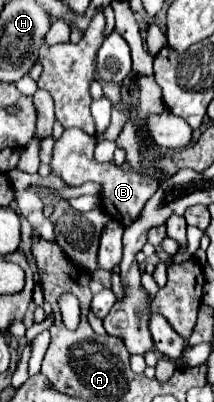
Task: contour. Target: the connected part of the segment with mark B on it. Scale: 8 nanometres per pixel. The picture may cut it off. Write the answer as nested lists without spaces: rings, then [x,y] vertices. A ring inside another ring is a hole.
[[[67,128],[63,132],[63,136],[55,142],[51,170],[57,172],[65,180],[67,186],[79,186],[83,182],[101,184],[101,206],[103,206],[105,214],[117,218],[121,222],[121,226],[127,228],[135,220],[135,216],[139,216],[145,200],[149,200],[157,192],[159,182],[151,176],[137,174],[133,170],[117,166],[113,160],[97,162],[95,160],[95,146],[97,146],[95,136],[91,136],[79,128]]]

